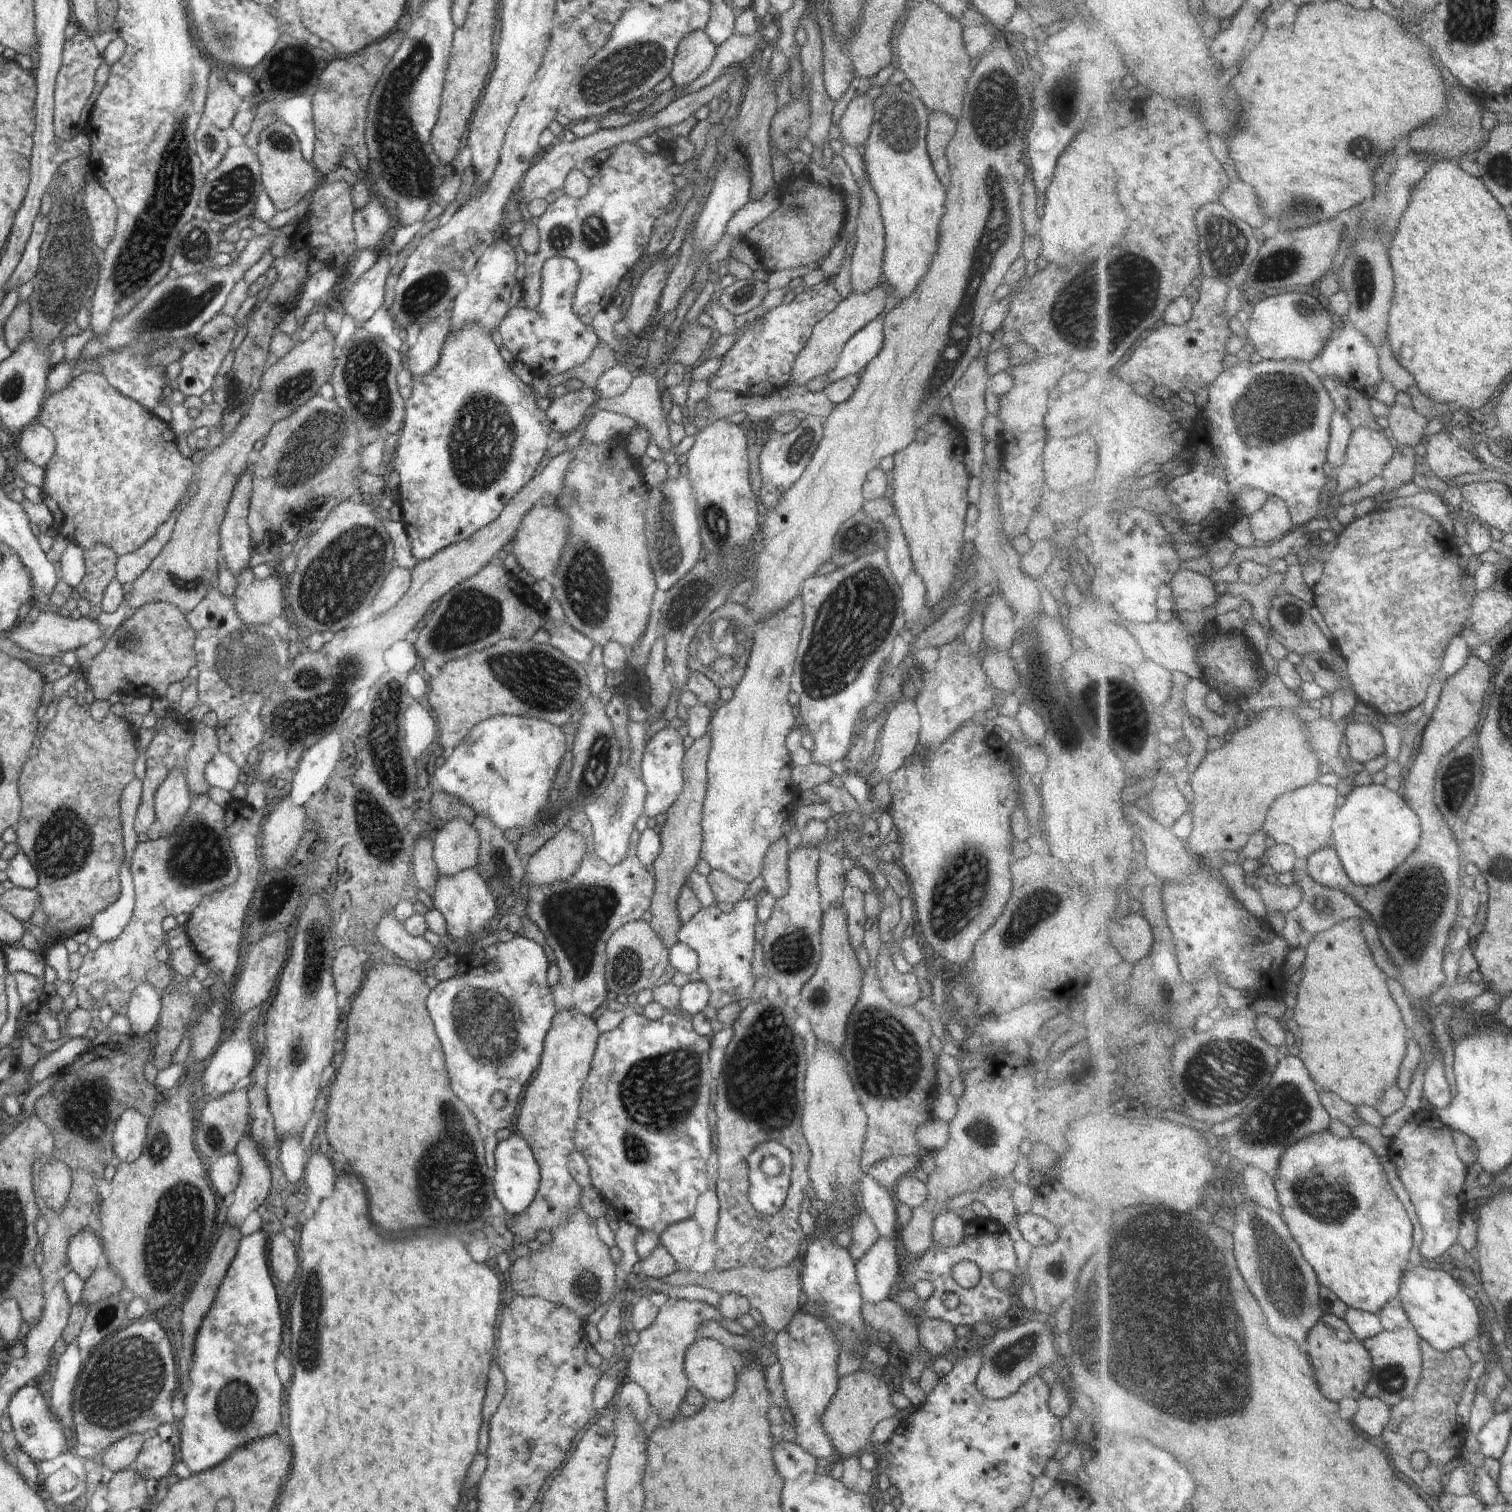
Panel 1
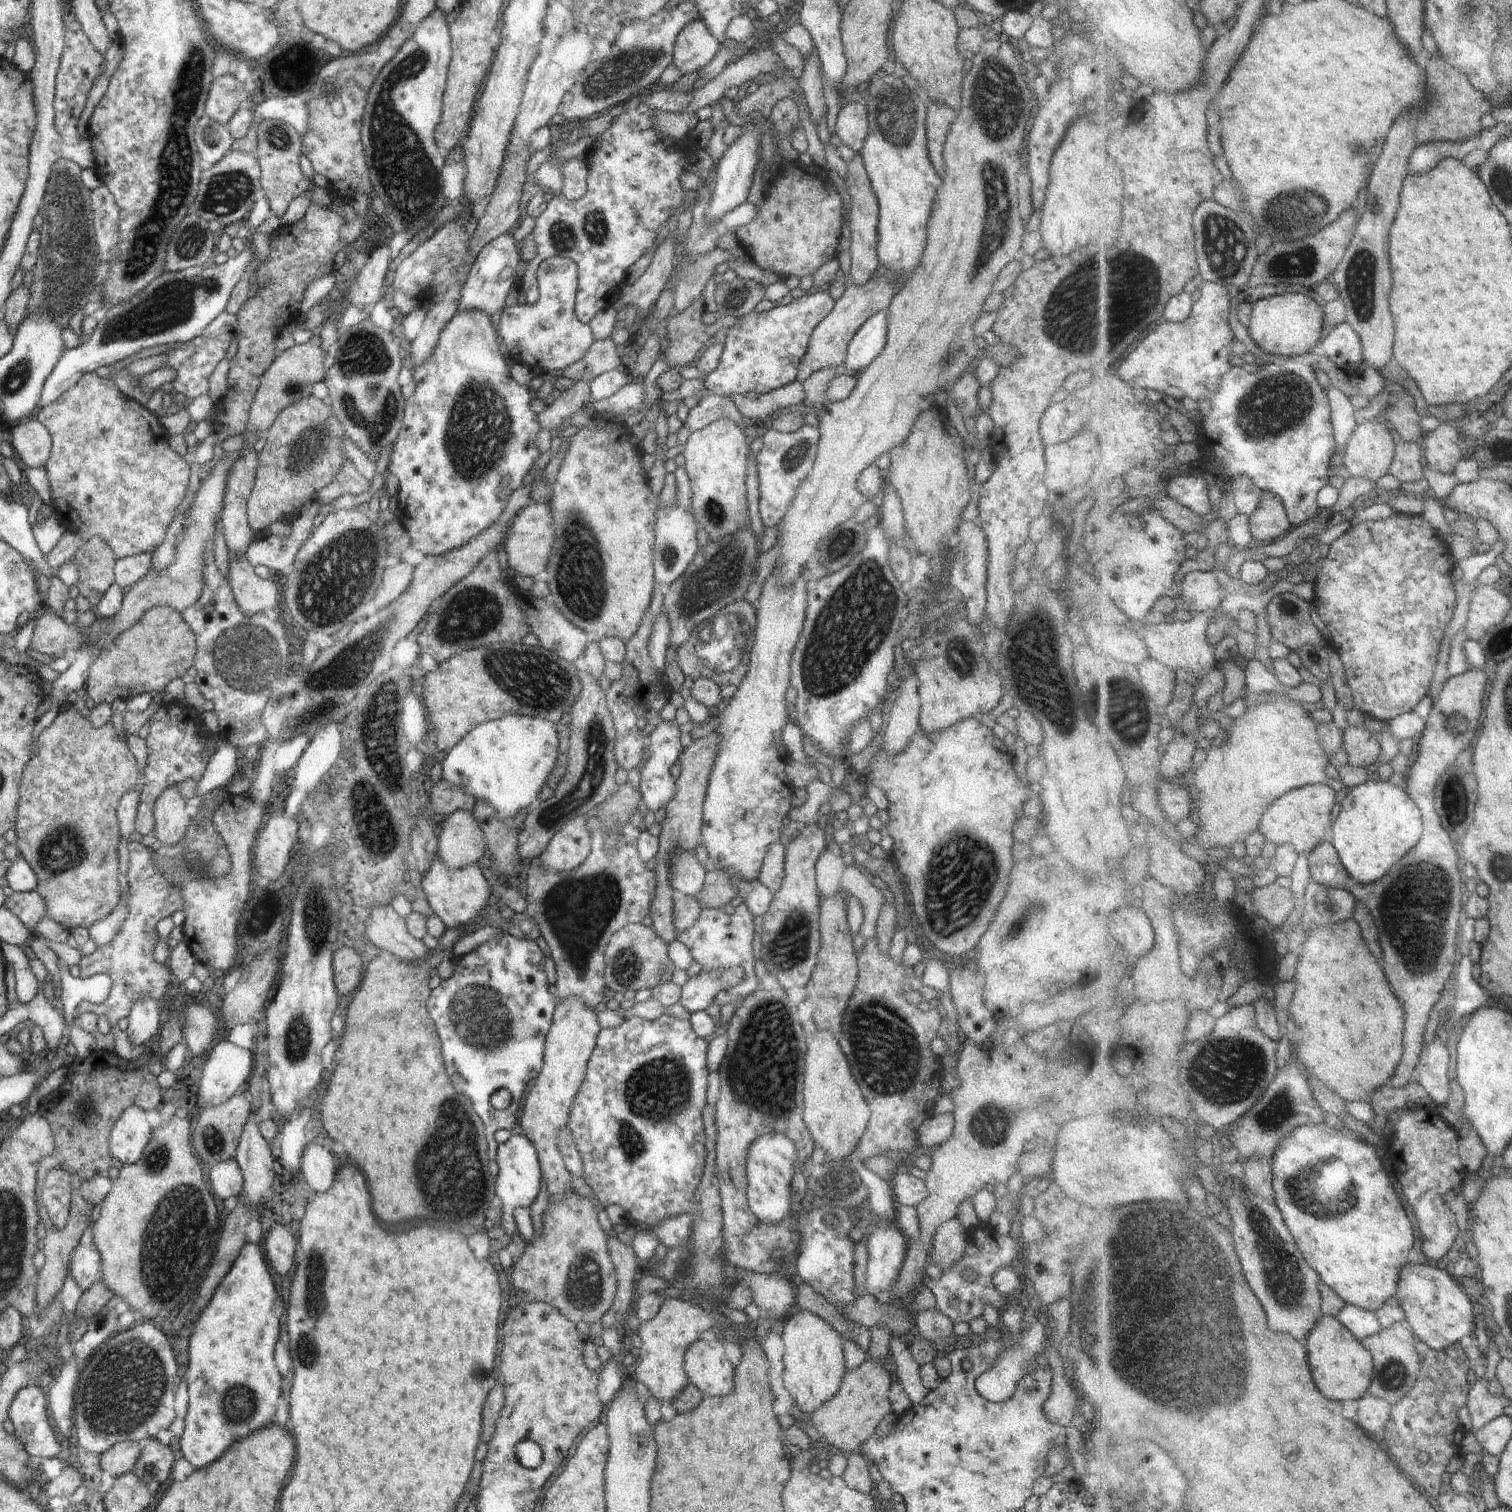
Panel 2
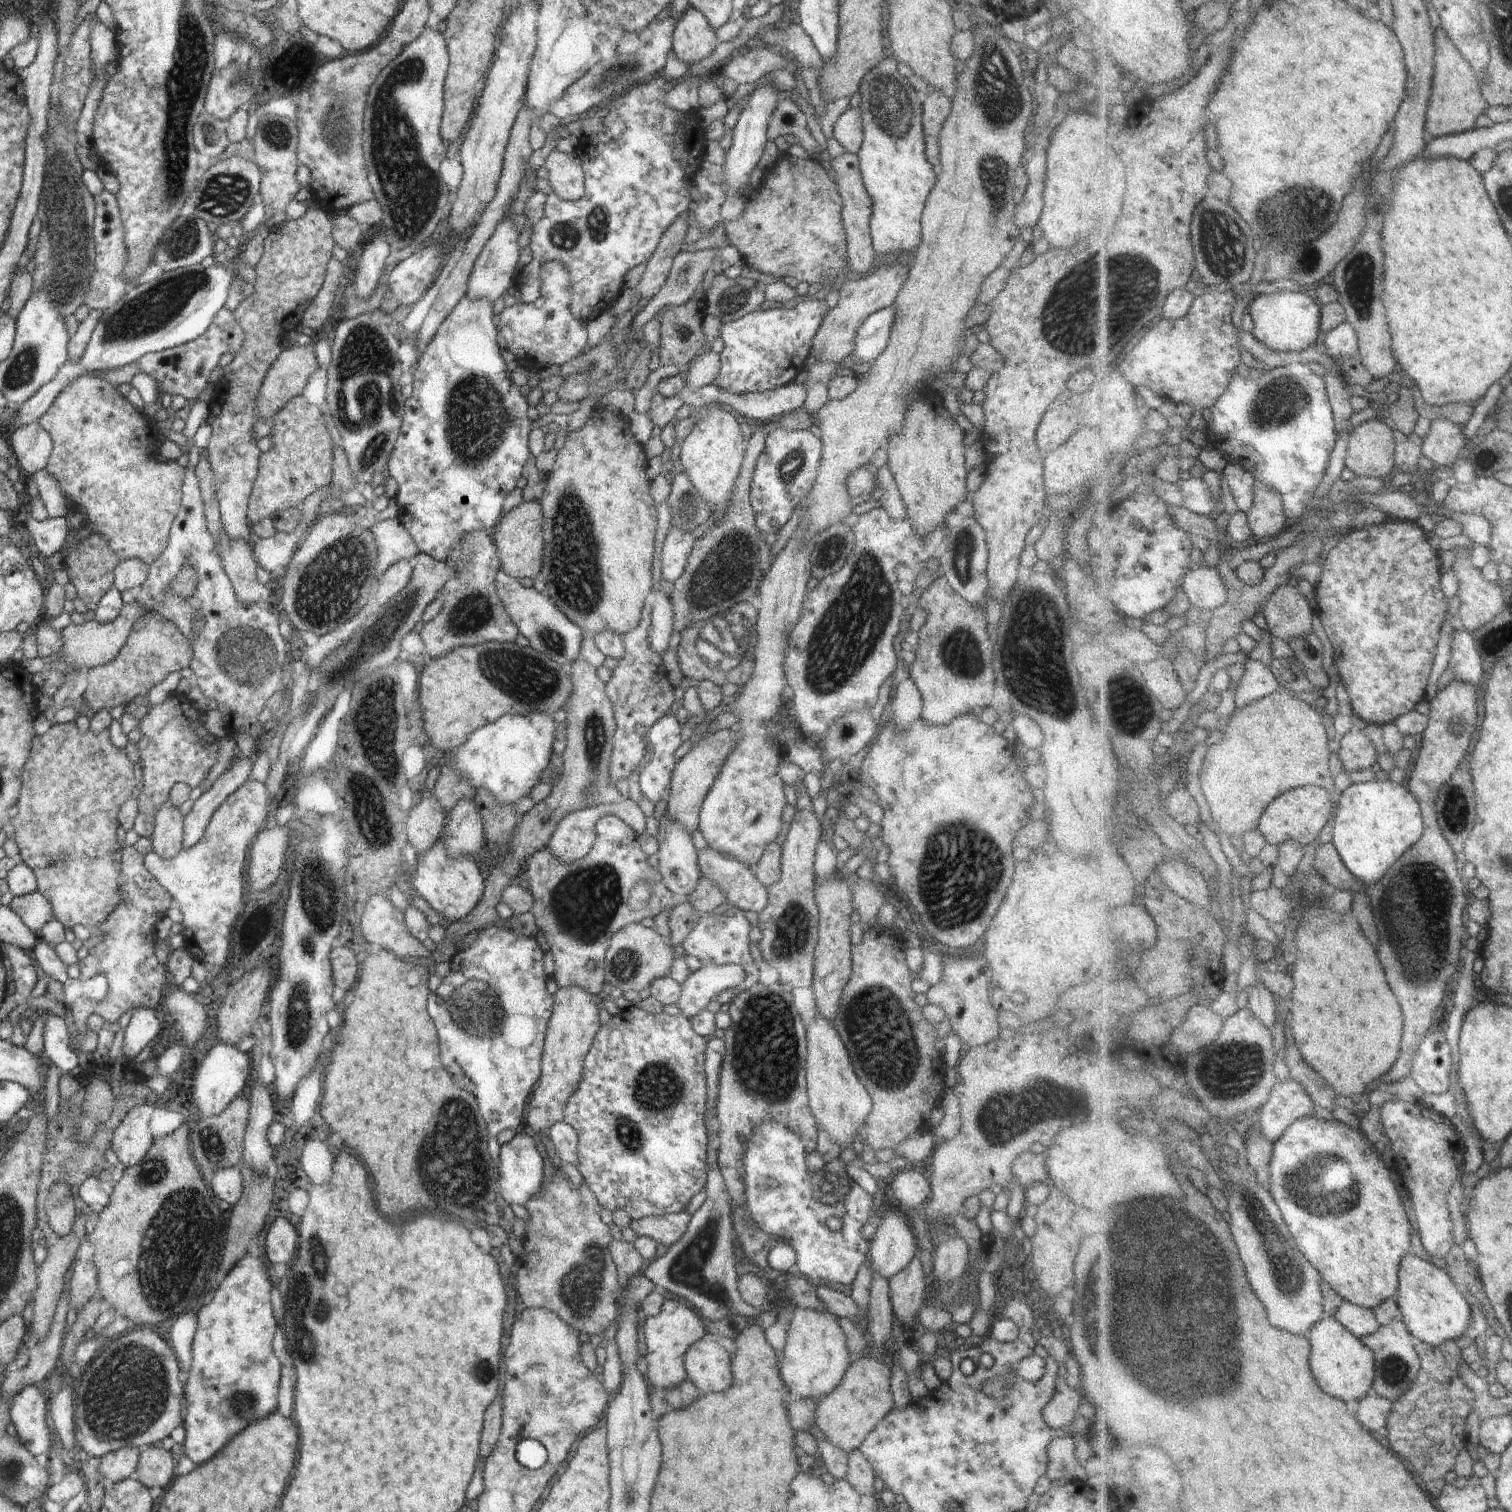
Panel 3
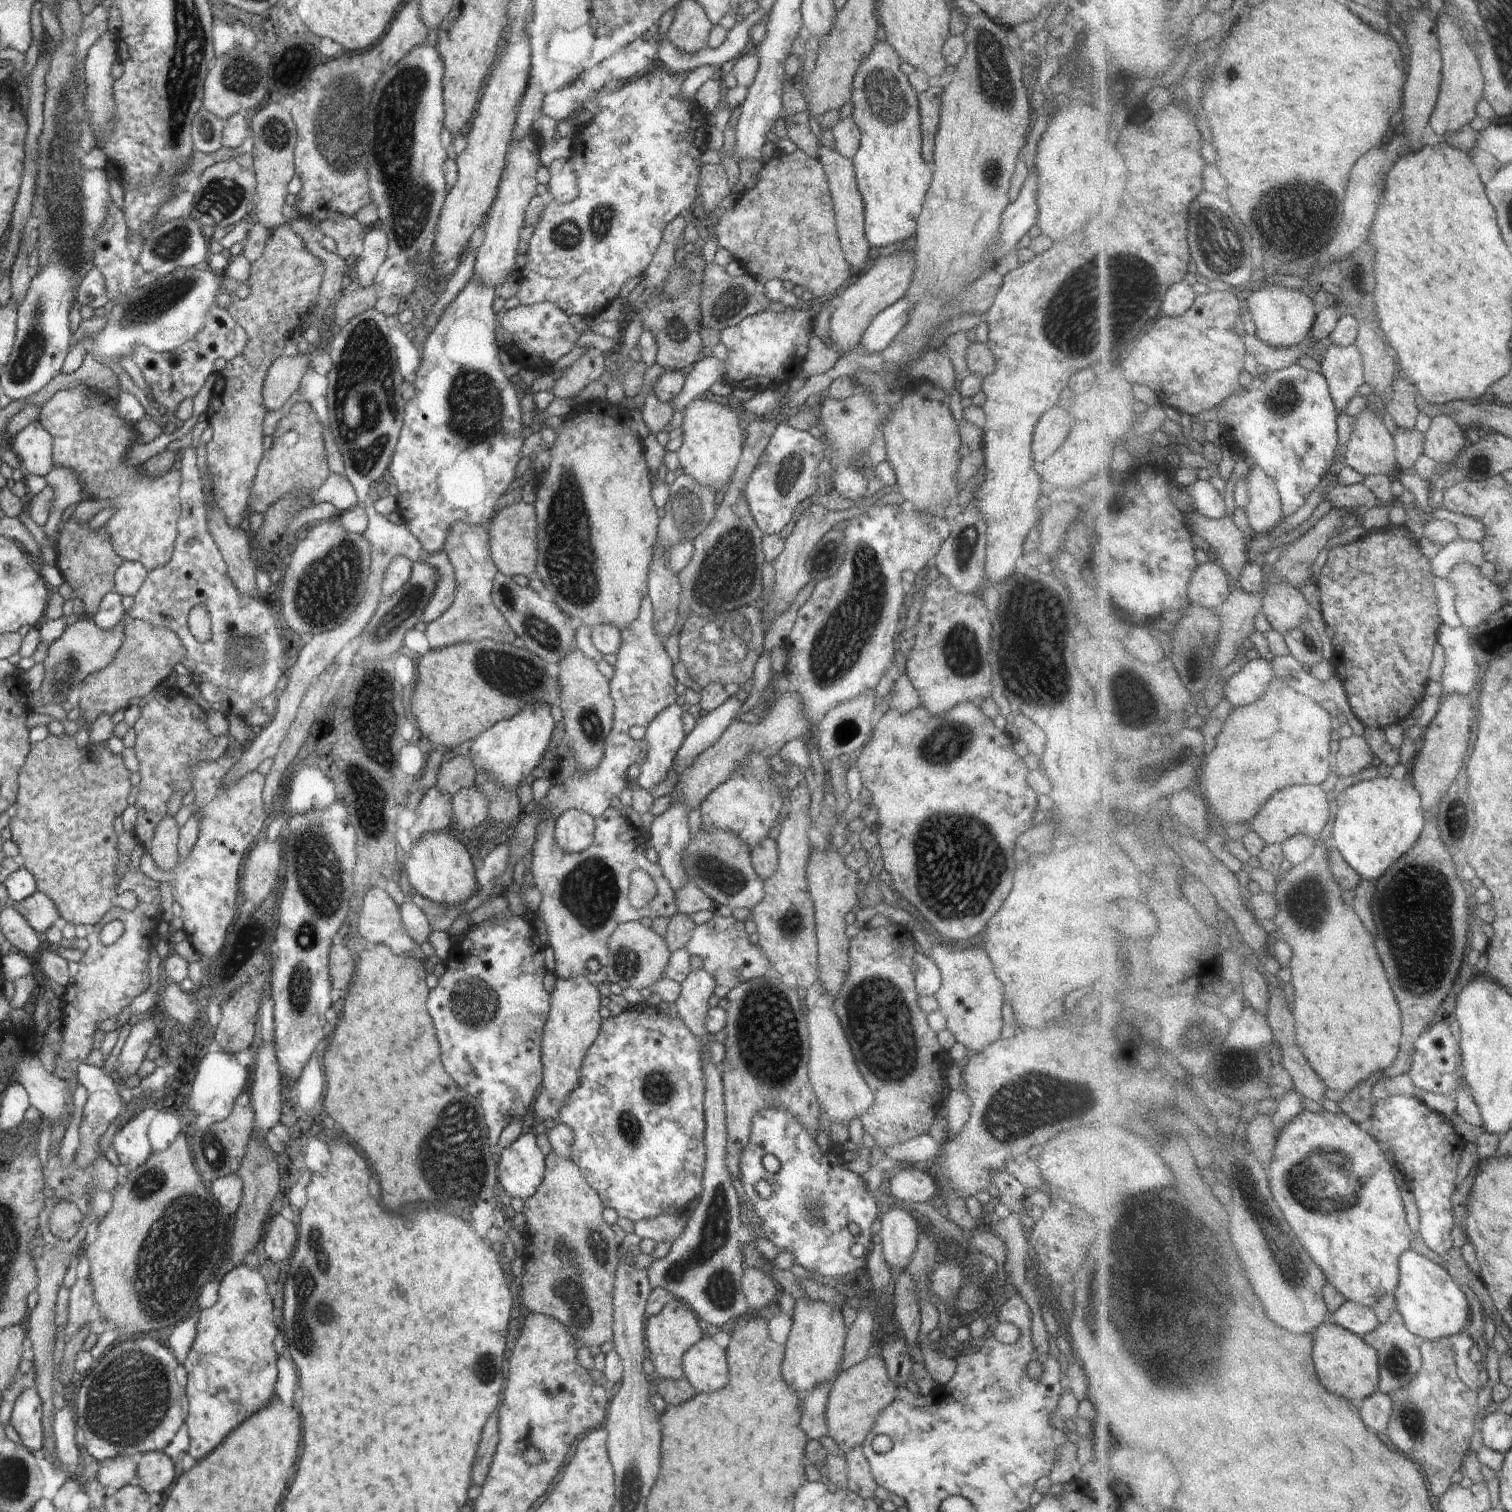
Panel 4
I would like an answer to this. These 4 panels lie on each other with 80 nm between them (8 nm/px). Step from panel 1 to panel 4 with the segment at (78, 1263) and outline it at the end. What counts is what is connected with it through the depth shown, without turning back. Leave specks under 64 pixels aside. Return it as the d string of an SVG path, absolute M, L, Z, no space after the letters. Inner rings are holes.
M78 1278L69 1289L69 1311L64 1334L68 1340L74 1336L88 1321L88 1314L95 1302L94 1291L90 1281Z

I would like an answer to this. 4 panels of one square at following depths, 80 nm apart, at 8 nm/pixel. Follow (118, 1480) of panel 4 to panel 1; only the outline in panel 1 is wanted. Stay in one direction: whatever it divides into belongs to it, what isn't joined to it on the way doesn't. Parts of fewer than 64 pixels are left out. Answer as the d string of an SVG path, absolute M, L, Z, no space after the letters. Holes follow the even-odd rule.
M148 1431L143 1435L133 1434L116 1441L102 1452L103 1467L109 1468L114 1473L128 1469L136 1460L140 1449L147 1438L156 1435L156 1431Z

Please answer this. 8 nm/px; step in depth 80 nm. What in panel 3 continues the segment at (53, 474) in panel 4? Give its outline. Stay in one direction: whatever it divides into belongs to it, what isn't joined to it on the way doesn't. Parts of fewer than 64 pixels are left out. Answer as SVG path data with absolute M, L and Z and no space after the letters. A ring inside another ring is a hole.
M42 469L35 472L32 478L38 485L39 496L46 505L49 518L66 517L69 513L69 502L56 477L46 469Z

